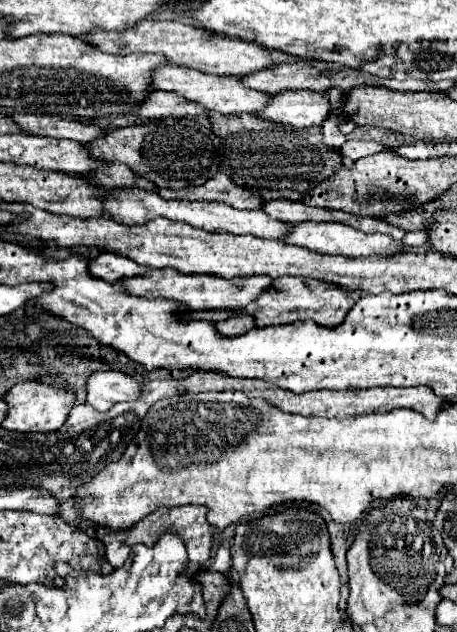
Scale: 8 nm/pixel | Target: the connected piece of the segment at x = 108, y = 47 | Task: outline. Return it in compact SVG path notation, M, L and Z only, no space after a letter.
M142 19L134 23L132 29L122 29L122 31L104 31L104 29L94 29L86 37L80 37L92 47L98 47L104 53L118 53L118 55L130 55L130 53L158 53L162 55L168 63L172 65L182 65L190 69L198 69L204 73L214 73L214 75L248 75L252 71L258 71L262 67L272 65L260 45L248 43L248 41L238 41L238 39L228 39L228 37L210 37L202 33L202 29L184 25L178 21L154 21L154 19Z

